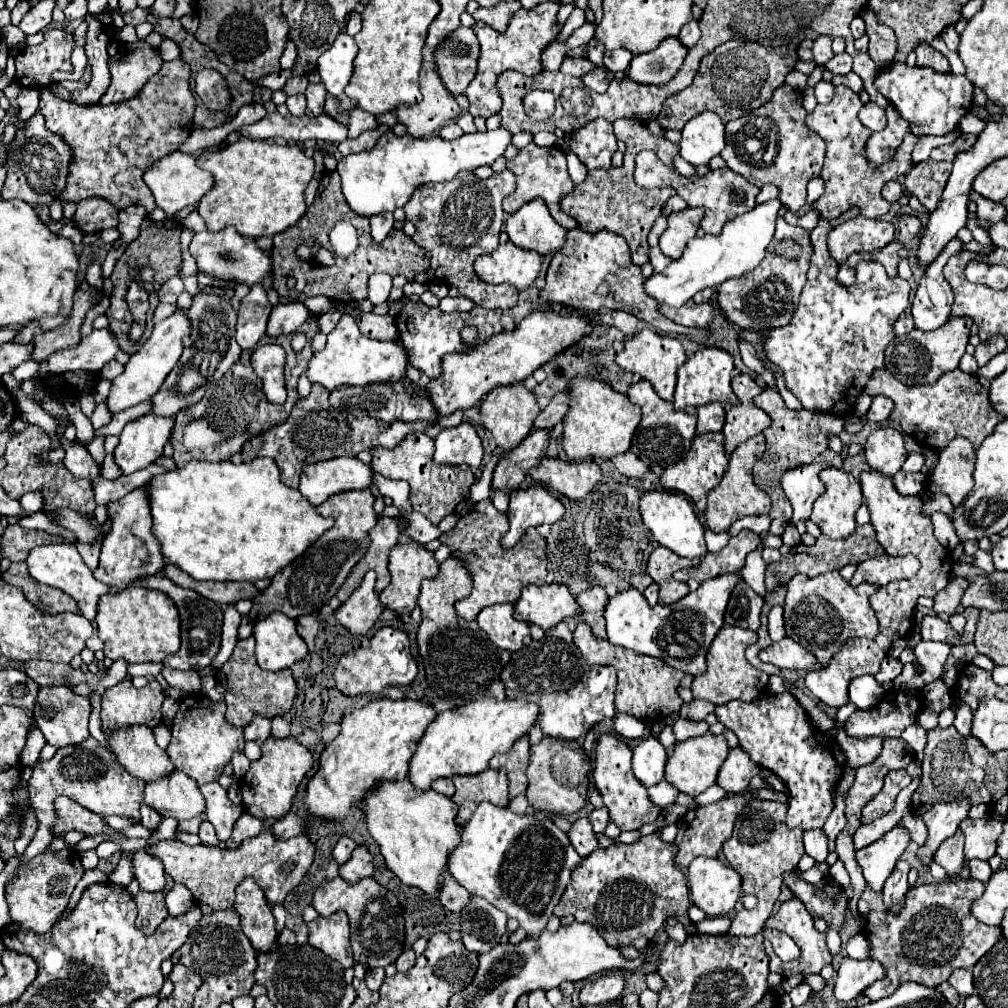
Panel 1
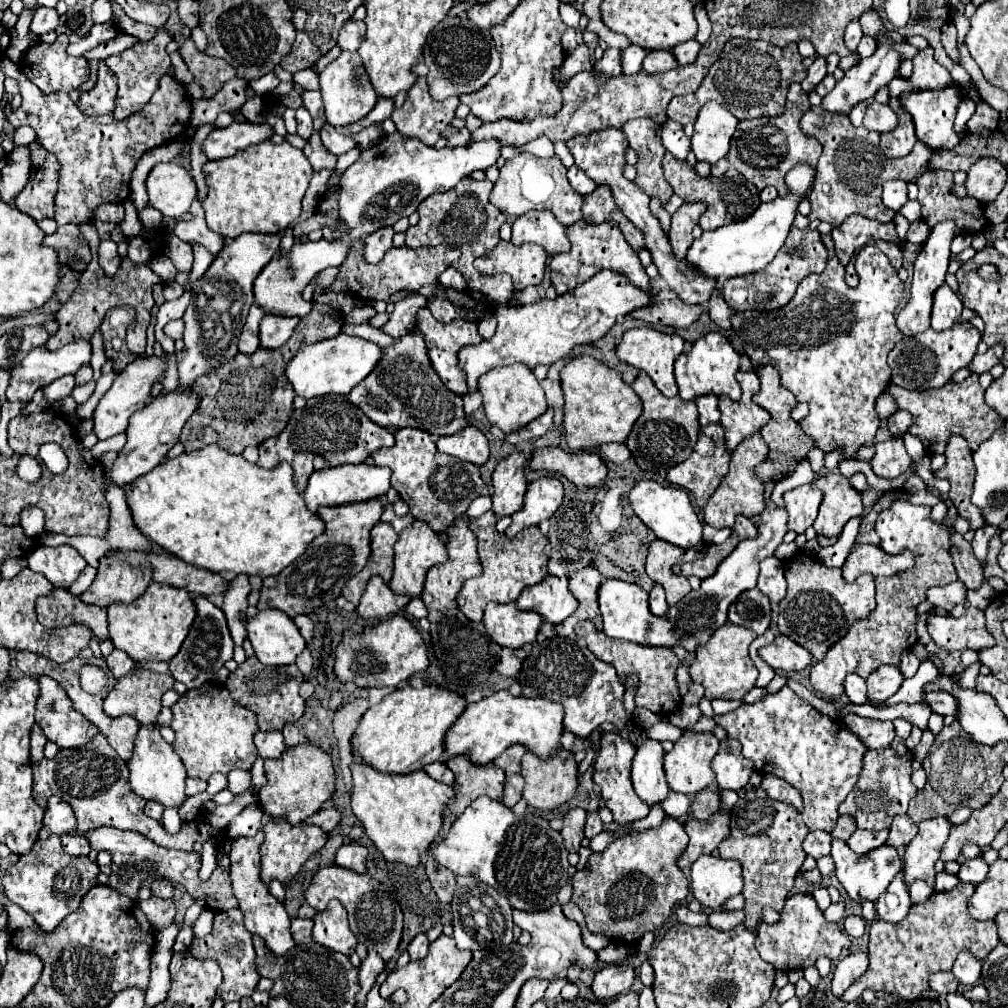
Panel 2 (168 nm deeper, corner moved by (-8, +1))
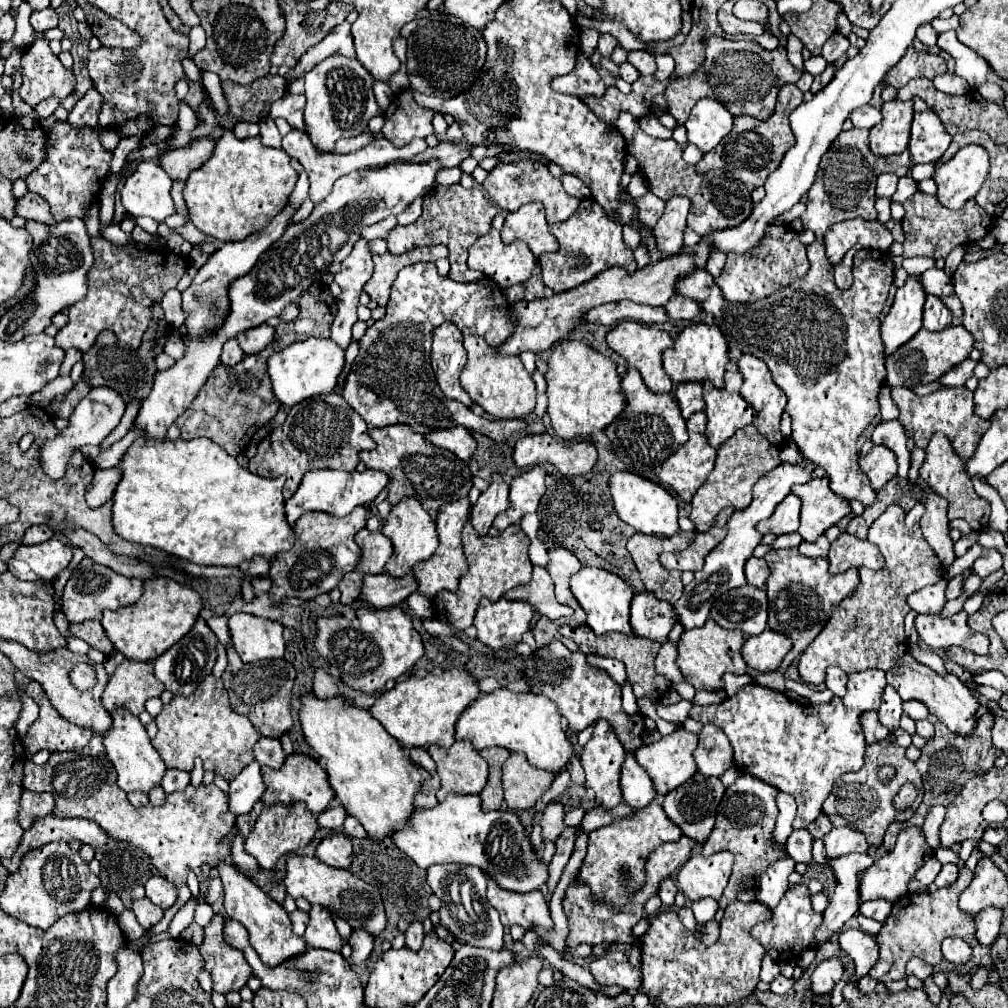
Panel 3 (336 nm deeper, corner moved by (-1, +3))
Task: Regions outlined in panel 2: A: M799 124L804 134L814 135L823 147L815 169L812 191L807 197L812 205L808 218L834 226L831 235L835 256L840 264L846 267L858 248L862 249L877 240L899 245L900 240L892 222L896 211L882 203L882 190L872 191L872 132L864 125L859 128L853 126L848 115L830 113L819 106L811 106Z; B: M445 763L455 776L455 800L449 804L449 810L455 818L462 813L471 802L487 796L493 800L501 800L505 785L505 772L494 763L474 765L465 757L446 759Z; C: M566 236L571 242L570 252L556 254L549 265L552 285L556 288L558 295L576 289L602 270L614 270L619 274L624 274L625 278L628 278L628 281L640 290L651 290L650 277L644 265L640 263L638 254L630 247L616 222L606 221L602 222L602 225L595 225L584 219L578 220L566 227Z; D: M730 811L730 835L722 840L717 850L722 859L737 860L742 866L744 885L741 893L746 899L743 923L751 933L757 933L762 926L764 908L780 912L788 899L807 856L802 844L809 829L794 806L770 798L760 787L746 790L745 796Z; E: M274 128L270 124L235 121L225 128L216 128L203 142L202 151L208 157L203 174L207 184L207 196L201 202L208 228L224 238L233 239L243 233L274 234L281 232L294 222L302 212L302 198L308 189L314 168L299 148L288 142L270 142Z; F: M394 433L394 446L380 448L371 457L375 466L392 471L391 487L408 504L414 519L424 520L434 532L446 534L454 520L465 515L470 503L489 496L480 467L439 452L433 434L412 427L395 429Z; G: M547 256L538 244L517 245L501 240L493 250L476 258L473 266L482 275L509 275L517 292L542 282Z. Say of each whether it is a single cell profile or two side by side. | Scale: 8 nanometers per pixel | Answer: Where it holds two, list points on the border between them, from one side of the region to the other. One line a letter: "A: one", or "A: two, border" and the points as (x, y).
A: two, border (891, 221), (883, 222), (868, 218), (859, 213), (851, 213), (834, 227)
B: one
C: one
D: one
E: two, border (269, 140), (266, 139), (259, 144), (240, 149), (228, 157), (208, 159)
F: one
G: one

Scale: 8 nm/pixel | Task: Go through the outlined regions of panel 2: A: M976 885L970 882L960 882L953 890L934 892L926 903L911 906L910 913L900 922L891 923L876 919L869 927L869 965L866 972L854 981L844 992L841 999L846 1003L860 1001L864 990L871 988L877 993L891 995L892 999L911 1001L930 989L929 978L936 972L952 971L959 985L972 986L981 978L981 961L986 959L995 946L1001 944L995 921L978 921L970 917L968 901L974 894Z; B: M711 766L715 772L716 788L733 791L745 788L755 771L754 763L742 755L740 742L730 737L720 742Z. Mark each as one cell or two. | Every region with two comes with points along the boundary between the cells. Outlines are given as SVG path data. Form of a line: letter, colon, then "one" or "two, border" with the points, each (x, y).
A: two, border (981, 960), (964, 950), (954, 960), (950, 967), (951, 970)
B: one

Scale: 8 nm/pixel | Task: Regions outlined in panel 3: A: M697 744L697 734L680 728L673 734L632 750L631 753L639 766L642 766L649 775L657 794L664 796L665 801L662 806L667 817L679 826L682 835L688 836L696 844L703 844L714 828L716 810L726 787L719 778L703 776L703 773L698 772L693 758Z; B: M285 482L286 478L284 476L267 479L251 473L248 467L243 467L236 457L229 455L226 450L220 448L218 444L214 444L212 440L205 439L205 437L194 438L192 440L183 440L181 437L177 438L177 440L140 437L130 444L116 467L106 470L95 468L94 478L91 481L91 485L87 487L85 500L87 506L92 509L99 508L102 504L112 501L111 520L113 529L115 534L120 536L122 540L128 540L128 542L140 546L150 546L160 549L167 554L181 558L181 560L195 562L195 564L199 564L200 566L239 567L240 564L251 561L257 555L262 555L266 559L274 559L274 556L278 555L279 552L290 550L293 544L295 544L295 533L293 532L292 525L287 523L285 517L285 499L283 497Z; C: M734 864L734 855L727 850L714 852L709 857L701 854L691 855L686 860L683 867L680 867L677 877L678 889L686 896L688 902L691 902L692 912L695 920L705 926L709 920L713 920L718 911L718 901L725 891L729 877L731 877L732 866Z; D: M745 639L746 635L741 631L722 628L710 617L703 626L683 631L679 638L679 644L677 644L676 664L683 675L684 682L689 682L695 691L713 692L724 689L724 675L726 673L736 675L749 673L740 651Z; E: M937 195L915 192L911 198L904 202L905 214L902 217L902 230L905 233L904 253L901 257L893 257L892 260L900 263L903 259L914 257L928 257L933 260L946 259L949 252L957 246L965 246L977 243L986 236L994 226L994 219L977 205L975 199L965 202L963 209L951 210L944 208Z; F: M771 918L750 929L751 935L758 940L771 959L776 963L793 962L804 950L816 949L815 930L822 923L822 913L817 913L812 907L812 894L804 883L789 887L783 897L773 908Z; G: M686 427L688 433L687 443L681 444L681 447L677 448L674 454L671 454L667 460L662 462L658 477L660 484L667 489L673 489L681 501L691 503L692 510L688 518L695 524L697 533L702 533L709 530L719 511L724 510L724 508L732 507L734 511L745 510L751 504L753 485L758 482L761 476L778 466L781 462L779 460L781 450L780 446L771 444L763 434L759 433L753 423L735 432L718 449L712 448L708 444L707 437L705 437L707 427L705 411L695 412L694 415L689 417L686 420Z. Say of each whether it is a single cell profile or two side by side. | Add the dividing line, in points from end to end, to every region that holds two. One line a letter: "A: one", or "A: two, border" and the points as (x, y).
A: two, border (697, 771), (684, 783), (671, 789), (664, 796)
B: two, border (116, 466), (120, 472), (120, 477), (114, 488), (112, 500)
C: two, border (717, 901), (707, 896), (694, 899), (691, 902)
D: one
E: one
F: one
G: two, border (716, 449), (713, 469), (694, 492), (690, 499), (691, 502)

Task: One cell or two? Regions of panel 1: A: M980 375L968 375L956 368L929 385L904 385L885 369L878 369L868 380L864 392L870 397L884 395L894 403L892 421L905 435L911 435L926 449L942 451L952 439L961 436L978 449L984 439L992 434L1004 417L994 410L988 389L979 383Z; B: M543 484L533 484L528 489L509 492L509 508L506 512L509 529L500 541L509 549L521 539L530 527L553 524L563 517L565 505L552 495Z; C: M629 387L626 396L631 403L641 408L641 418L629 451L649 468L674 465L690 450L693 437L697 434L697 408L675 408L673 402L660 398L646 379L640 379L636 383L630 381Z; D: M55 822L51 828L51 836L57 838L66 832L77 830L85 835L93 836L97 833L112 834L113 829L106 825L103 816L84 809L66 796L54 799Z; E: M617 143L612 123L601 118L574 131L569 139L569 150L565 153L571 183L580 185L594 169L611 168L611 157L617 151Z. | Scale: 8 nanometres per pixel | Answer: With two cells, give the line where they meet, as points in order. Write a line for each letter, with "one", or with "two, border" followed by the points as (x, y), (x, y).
A: one
B: one
C: one
D: one
E: two, border (569, 150), (579, 160), (588, 171)

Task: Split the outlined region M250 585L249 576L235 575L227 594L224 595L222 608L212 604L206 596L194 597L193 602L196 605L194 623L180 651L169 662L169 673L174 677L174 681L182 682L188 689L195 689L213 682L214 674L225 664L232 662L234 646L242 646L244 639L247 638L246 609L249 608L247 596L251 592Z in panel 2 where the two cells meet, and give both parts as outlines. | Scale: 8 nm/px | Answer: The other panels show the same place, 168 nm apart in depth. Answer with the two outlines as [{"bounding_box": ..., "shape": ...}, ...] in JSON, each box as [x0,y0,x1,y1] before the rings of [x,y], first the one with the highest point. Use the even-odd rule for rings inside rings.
[{"bounding_box":[221,575,251,646],"shape":[[[235,575],[227,594],[224,595],[224,606],[221,608],[226,615],[228,629],[236,646],[242,646],[244,639],[247,638],[246,609],[249,608],[247,596],[251,592],[250,585],[249,576]]]},{"bounding_box":[169,596,235,689],"shape":[[[206,596],[194,597],[193,602],[196,605],[194,623],[188,631],[188,636],[184,639],[180,651],[169,662],[169,673],[174,677],[174,681],[182,682],[188,689],[195,689],[205,683],[213,682],[214,674],[225,664],[232,662],[235,646],[224,611],[212,604]]]}]

